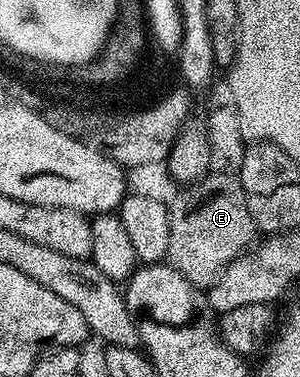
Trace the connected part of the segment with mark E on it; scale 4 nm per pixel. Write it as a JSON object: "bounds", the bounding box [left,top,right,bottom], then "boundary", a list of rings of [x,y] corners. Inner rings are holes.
{"bounds":[166,172,257,288],"boundary":[[[208,172],[199,181],[180,189],[183,191],[169,206],[169,252],[166,261],[197,288],[210,286],[234,258],[254,243],[251,241],[257,235],[257,227],[238,177],[234,173],[215,173]]]}

